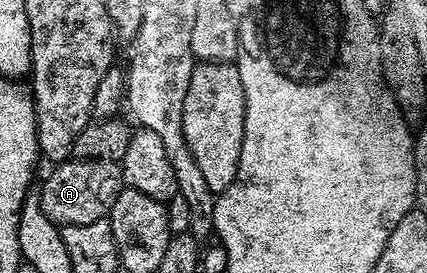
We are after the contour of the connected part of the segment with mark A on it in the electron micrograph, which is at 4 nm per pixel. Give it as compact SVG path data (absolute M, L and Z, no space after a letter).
M66 160L55 165L54 170L42 182L42 191L36 194L39 207L55 226L79 226L92 224L97 218L106 218L110 203L114 201L120 182L109 170L105 161Z

